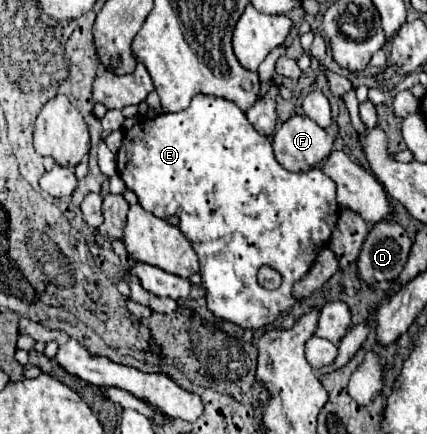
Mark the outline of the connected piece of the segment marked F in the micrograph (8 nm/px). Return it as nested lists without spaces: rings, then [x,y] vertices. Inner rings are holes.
[[[294,114],[272,140],[276,160],[290,172],[310,170],[328,158],[332,152],[330,134],[308,116]]]

